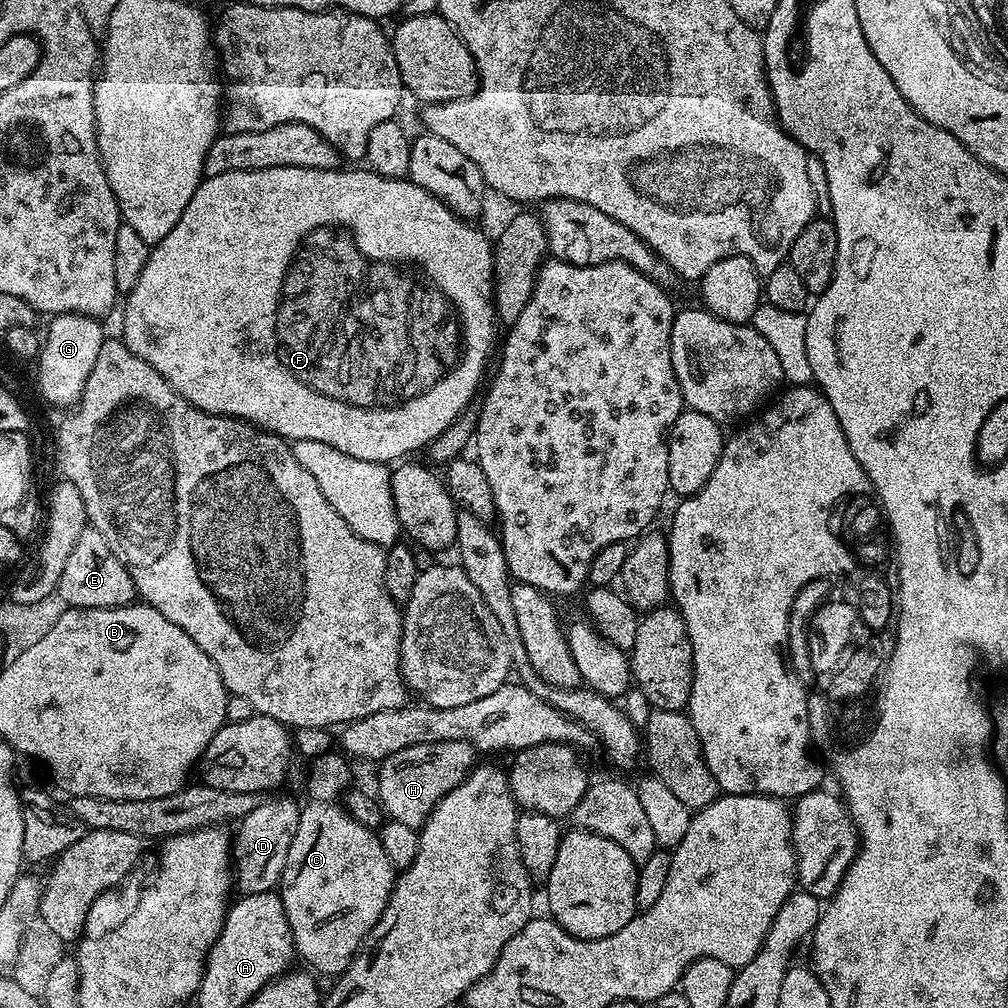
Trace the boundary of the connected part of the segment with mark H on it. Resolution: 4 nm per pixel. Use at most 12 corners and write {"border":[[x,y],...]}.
{"border":[[461,740],[398,750],[374,787],[387,819],[423,828],[464,781]]}

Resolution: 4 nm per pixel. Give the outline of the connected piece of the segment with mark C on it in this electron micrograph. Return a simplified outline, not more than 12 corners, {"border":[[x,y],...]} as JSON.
{"border":[[314,757],[278,885],[297,957],[340,977],[398,875]]}

